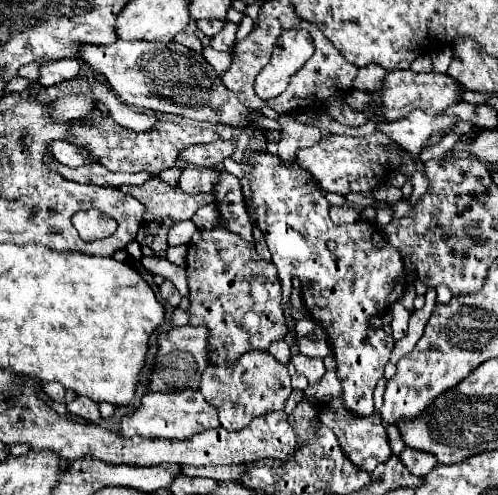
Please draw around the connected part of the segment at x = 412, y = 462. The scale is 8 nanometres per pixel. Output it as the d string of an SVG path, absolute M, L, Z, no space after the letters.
M406 447L402 451L402 455L398 455L398 457L402 457L402 461L410 469L410 473L414 473L418 477L428 475L438 465L438 461L430 453L426 453L426 451L414 451L410 447Z

